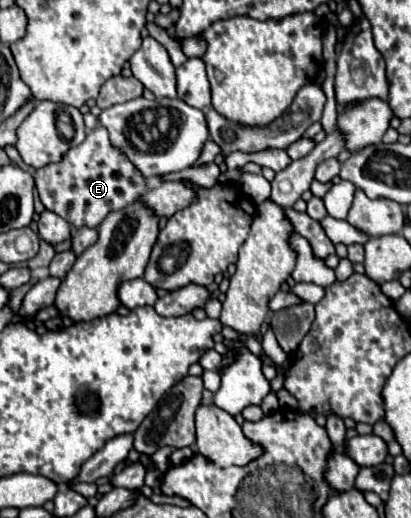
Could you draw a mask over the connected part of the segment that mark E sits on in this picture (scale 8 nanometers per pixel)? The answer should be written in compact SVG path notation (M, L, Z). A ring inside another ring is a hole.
M103 126L93 128L79 146L69 148L63 160L39 168L33 178L43 206L75 228L97 228L109 212L123 210L147 192L143 174L109 142L109 132Z

